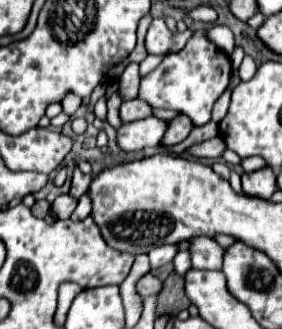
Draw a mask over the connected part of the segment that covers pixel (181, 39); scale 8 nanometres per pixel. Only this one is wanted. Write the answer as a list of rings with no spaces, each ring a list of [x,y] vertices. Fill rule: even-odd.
[[[154,18],[148,34],[146,34],[146,50],[148,54],[166,54],[166,52],[178,52],[186,45],[186,42],[194,36],[192,30],[186,29],[183,34],[172,34],[166,28],[166,22],[162,18]]]

